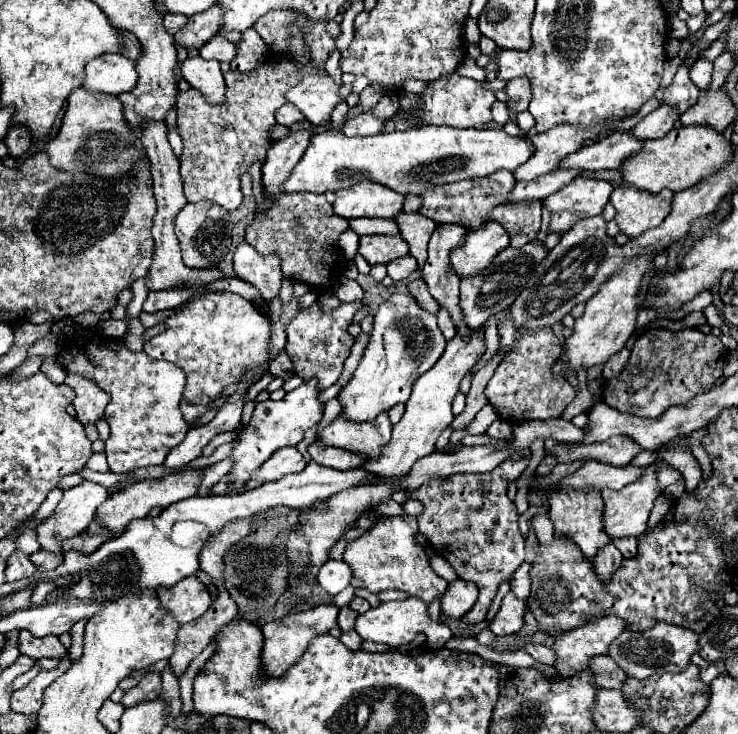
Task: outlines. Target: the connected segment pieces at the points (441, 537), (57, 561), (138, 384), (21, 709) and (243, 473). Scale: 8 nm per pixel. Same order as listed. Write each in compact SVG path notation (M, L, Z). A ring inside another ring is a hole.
M529 457L507 459L505 463L501 463L489 473L477 473L477 475L457 473L447 479L431 479L411 493L411 499L417 499L423 503L423 513L417 517L419 533L427 537L427 541L431 543L437 555L449 561L449 565L457 571L461 579L473 581L479 587L479 599L475 607L461 617L461 623L465 625L477 625L485 619L499 585L503 581L509 581L511 575L517 571L517 567L525 561L525 539L517 525L515 503L507 497L507 485L517 481L517 477L527 469L527 465L529 465Z
M41 549L31 555L31 561L37 565L39 571L51 571L63 563L63 557L55 555L55 553L43 553L43 549Z
M97 331L69 333L65 337L61 355L71 357L71 361L65 367L67 373L77 373L95 381L101 389L105 389L111 395L111 401L105 409L105 421L111 427L111 435L105 441L109 471L131 473L141 467L161 465L169 449L177 447L177 443L185 439L189 425L185 423L183 413L179 409L185 387L185 373L179 365L169 361L157 361L145 351L131 351L125 343L117 339L105 339ZM75 339L103 343L87 343L81 351L75 353Z
M68 655L61 659L58 667L53 671L41 671L27 687L19 689L13 693L11 697L11 709L23 715L37 715L41 709L41 699L43 699L43 689L57 679L59 675L63 675L67 669L71 667L71 661Z
M307 381L301 387L287 393L285 399L281 399L281 401L271 401L269 399L269 401L257 403L253 419L245 429L241 429L239 443L235 445L233 455L231 455L231 459L235 461L233 469L231 469L233 487L237 487L237 489L243 487L249 481L251 473L255 469L259 469L259 465L265 459L269 459L277 449L295 447L297 443L303 441L305 431L309 431L313 425L317 425L323 417L323 407L325 405L319 401L319 393L321 391L317 389L317 381Z

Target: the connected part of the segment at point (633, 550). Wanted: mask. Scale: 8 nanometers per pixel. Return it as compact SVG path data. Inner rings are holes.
M621 537L621 539L615 539L613 545L623 553L625 559L637 555L637 539L635 539L635 537Z

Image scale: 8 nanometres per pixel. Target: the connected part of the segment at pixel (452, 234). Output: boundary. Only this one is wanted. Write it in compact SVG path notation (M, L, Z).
M445 223L445 225L437 225L437 229L433 231L431 235L431 241L429 241L429 257L427 257L427 265L423 267L423 279L429 287L429 293L433 295L433 299L443 305L451 317L453 317L453 323L457 325L457 335L461 337L469 337L469 327L463 323L463 317L461 317L461 309L459 309L459 279L457 275L453 275L449 271L449 255L451 251L457 247L457 245L463 245L465 243L465 237L467 237L467 227L465 225L455 225L455 223Z

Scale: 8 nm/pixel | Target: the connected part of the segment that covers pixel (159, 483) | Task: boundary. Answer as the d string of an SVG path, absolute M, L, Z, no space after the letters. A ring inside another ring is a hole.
M185 469L185 471L177 471L177 473L169 473L161 479L153 479L153 481L141 481L141 483L133 483L127 485L123 491L113 493L107 497L107 501L97 509L97 519L109 529L113 531L111 537L117 537L125 531L125 527L139 517L147 517L149 511L153 507L169 507L181 499L189 499L193 495L199 493L199 485L201 485L201 469Z

